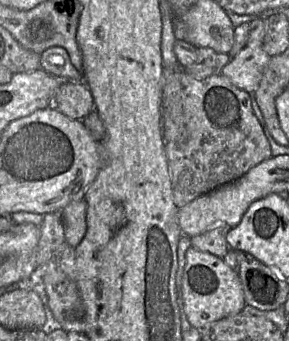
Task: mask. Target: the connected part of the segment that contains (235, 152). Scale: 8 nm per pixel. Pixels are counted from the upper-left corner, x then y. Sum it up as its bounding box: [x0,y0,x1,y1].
[163,68,272,209]

